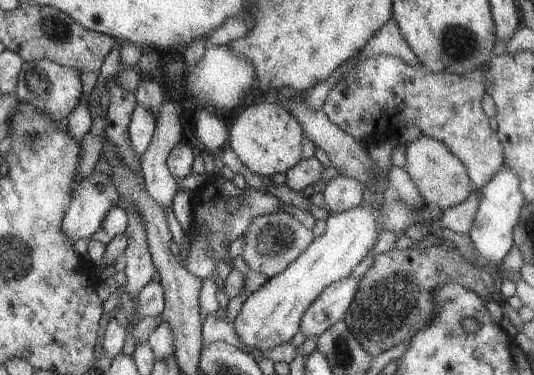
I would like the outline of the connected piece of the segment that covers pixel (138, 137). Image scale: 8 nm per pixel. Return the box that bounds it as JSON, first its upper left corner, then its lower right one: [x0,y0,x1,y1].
[128,104,156,159]

